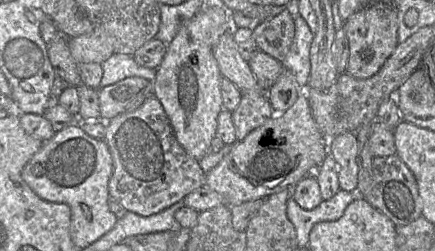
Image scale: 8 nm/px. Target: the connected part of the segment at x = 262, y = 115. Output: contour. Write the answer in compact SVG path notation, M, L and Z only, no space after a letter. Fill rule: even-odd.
M241 91L241 101L232 119L236 130L236 141L243 140L248 133L264 124L273 116L267 92Z

